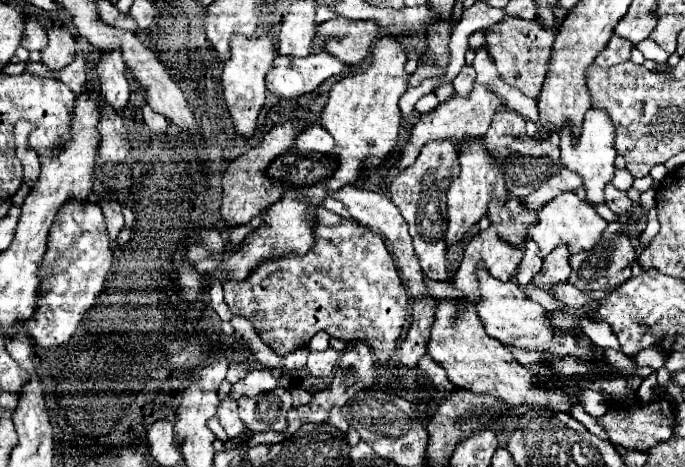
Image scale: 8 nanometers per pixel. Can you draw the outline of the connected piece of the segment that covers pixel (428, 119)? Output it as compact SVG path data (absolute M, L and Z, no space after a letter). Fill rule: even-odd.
M474 82L474 88L472 88L472 92L466 98L454 94L450 100L442 102L436 110L432 110L430 114L422 116L420 122L414 126L414 130L412 130L412 134L408 138L408 144L402 150L400 168L410 166L416 160L416 156L420 154L420 148L426 142L430 142L430 140L452 140L452 142L460 144L466 134L470 134L470 136L484 136L484 132L488 130L488 126L492 122L492 116L498 112L500 106L502 106L500 96L496 92L492 92L488 86L478 84L478 82Z

